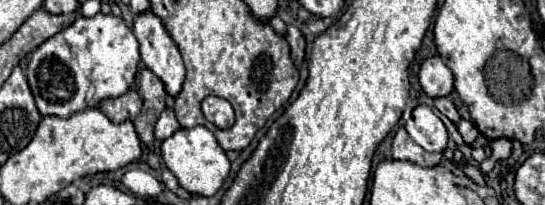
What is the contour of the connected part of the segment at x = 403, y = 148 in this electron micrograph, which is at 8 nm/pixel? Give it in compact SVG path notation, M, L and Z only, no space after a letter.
M400 128L400 130L394 134L392 158L394 158L394 160L408 160L408 162L414 162L414 164L418 164L418 166L430 168L430 166L440 164L442 154L434 154L434 152L422 150L418 144L414 144L414 142L410 140L408 132L406 132L404 128Z

